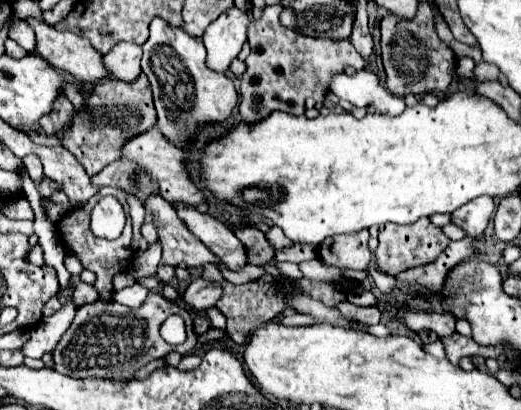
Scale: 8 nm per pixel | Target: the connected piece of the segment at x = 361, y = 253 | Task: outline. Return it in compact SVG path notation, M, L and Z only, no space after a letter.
M361 230L357 234L341 234L325 240L319 246L321 260L329 266L365 270L371 260L371 250L367 246L369 232Z

